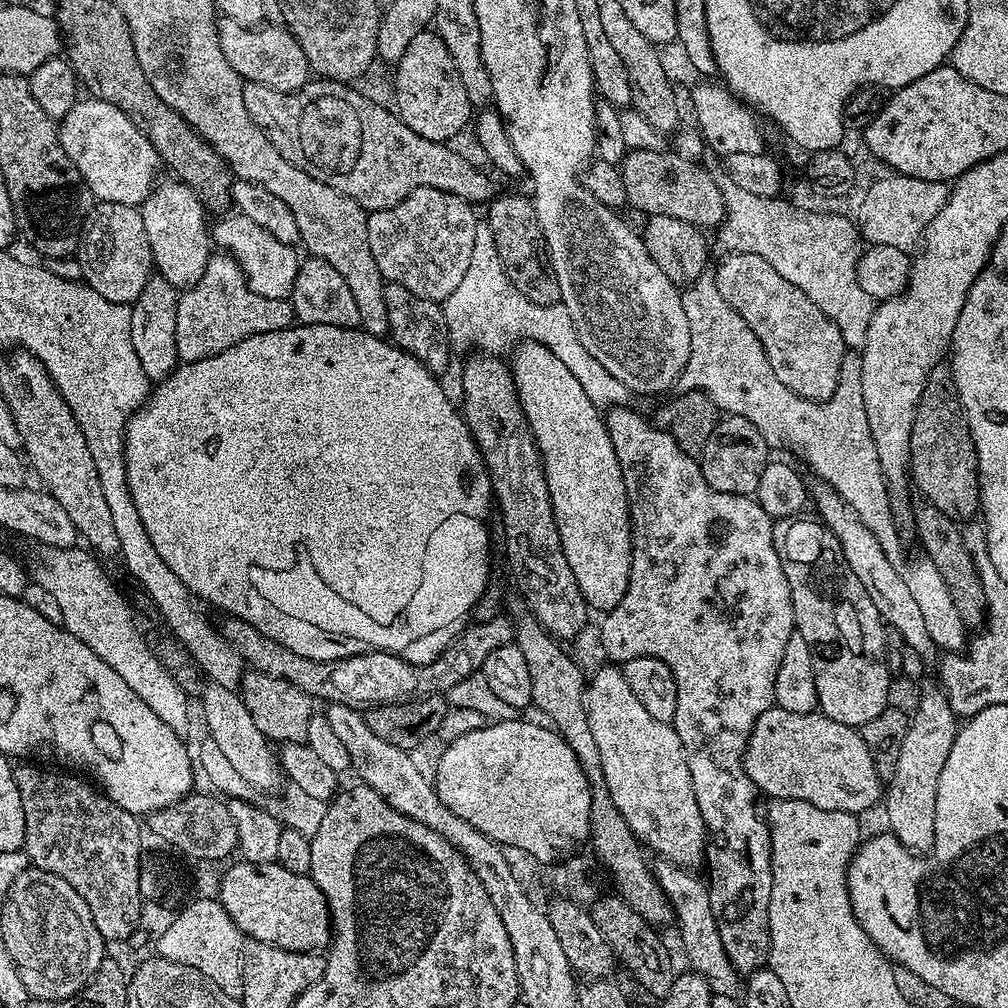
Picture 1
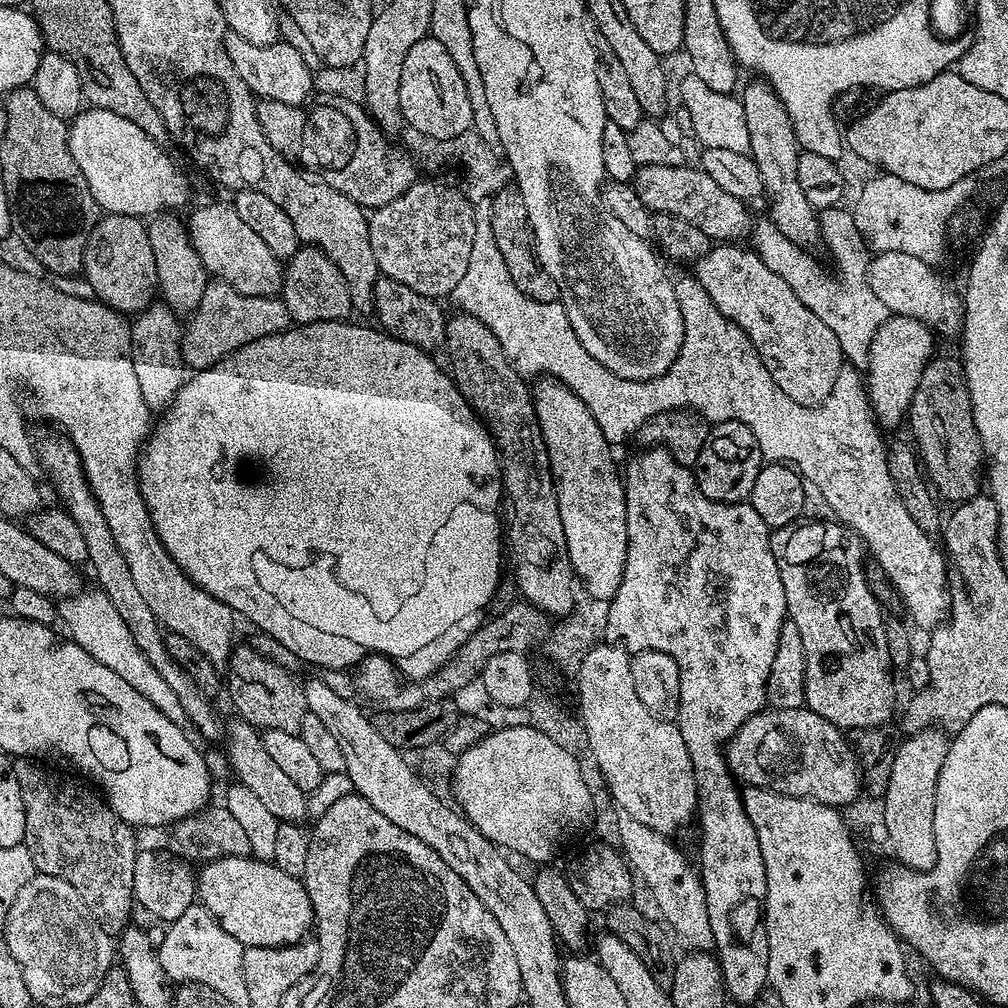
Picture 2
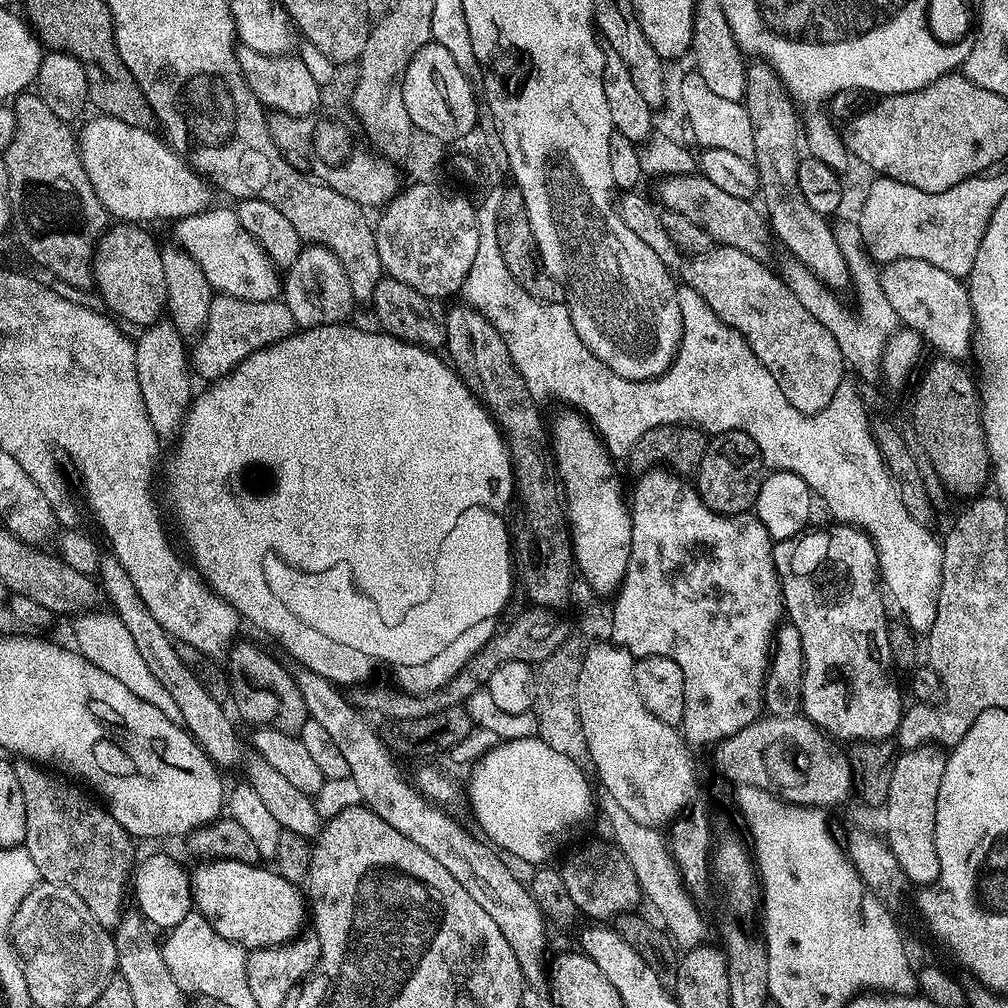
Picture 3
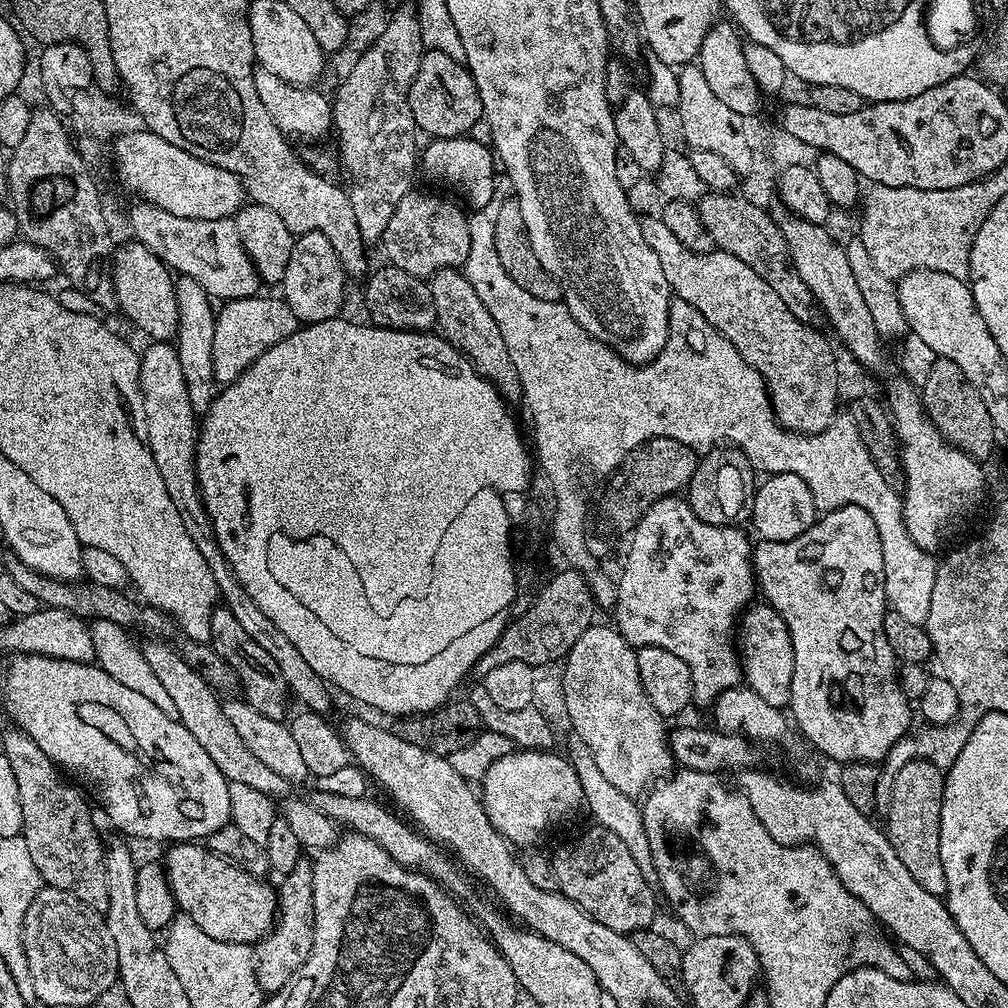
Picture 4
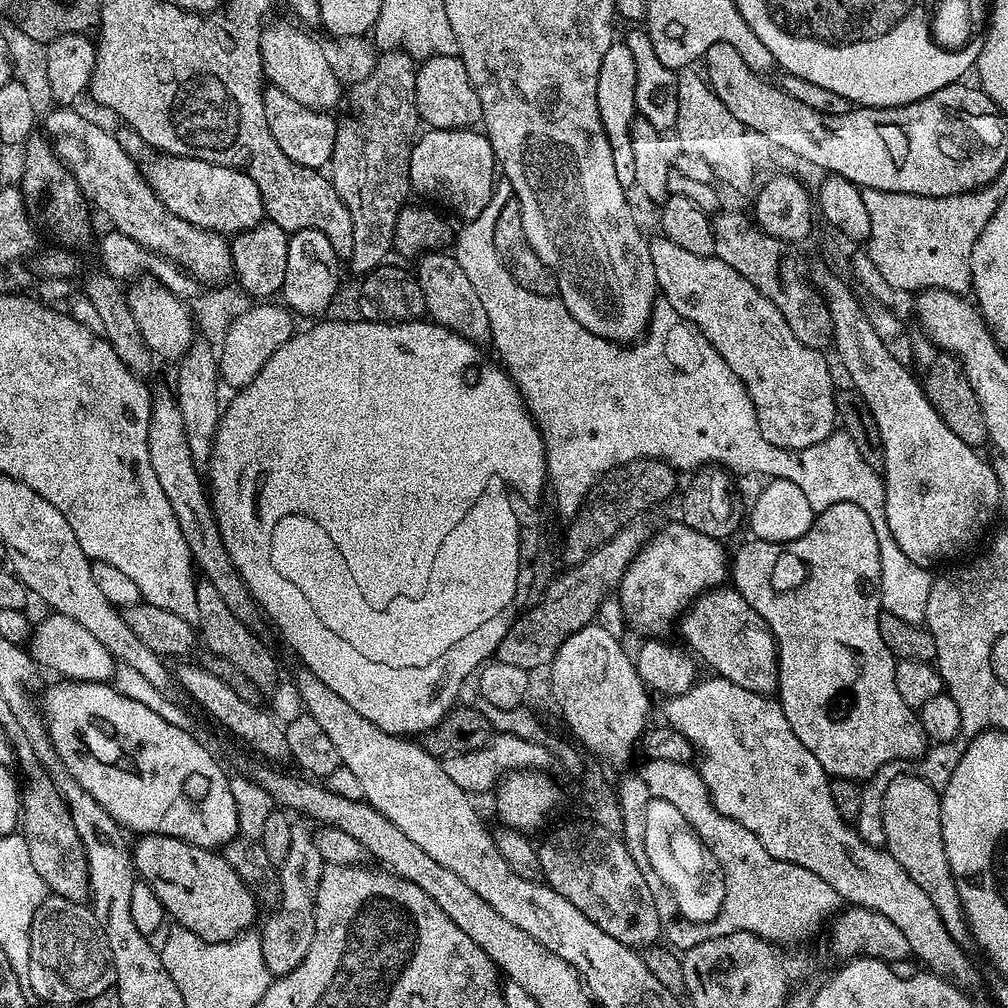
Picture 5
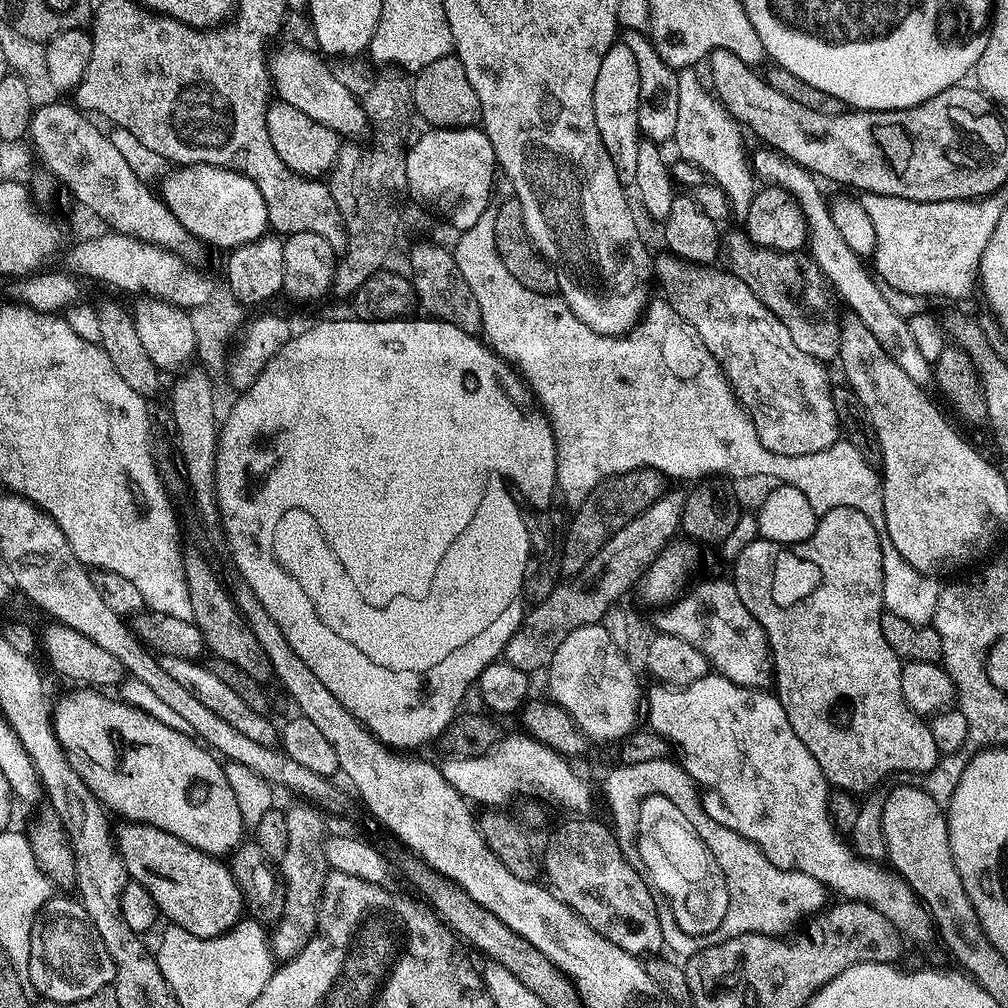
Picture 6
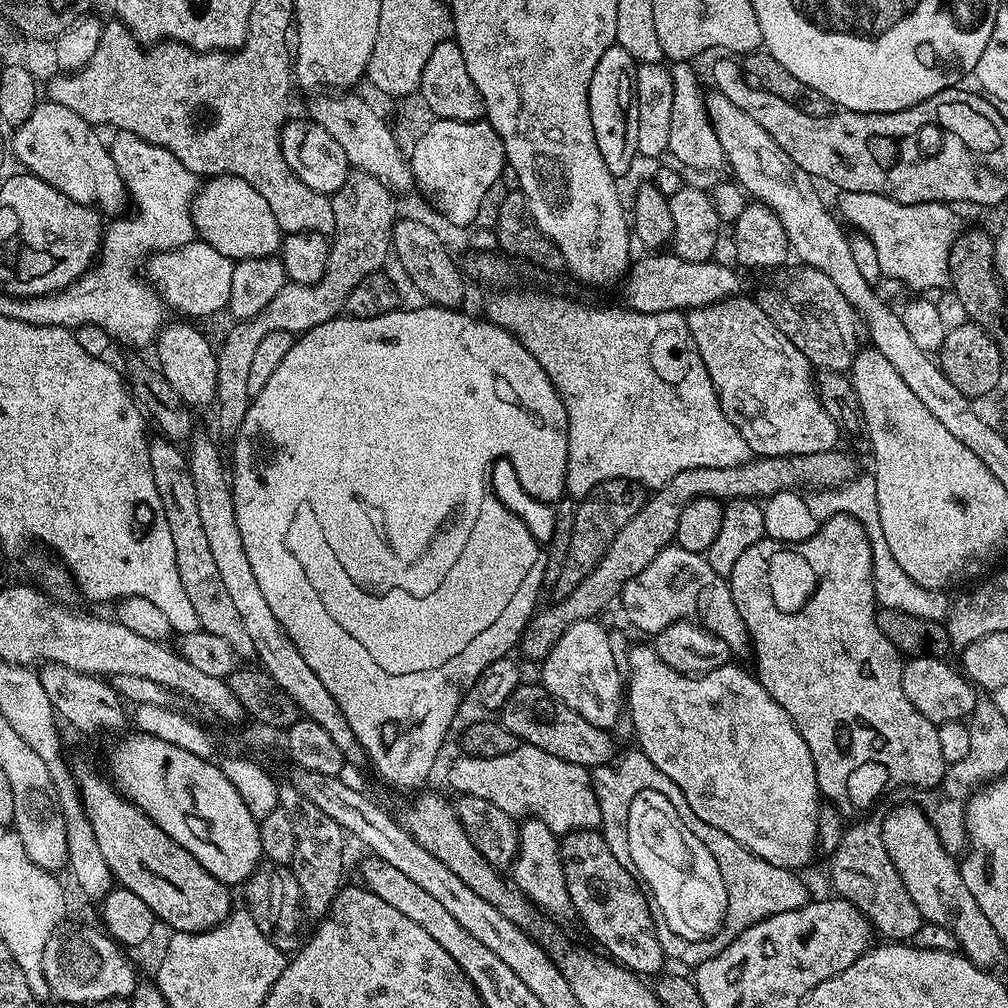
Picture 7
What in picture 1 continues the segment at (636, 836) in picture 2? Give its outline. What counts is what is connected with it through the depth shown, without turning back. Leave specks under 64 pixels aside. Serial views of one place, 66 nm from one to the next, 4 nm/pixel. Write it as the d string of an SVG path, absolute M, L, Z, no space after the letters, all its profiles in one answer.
M659 859L658 864L653 865L653 872L656 876L656 881L662 886L663 892L666 894L668 901L671 902L673 917L680 930L680 940L684 944L688 944L688 952L686 954L690 964L689 967L700 975L707 978L708 985L711 986L713 993L717 995L731 995L736 989L736 980L738 974L733 970L732 963L726 957L725 947L722 946L721 935L718 934L717 922L714 920L713 907L710 906L710 896L707 883L700 880L693 871L680 868L677 864L670 863L668 860Z

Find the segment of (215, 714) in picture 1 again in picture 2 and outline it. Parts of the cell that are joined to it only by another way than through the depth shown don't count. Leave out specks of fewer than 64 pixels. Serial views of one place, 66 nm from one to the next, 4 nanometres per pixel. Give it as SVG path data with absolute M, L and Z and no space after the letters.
M233 718L229 724L227 721L226 740L227 736L228 749L226 749L226 755L228 767L231 775L235 777L238 783L249 788L270 809L270 814L274 814L276 820L281 822L303 821L303 816L308 812L309 797L301 788L294 786L294 781L271 760L258 729L253 724L247 724L242 719Z

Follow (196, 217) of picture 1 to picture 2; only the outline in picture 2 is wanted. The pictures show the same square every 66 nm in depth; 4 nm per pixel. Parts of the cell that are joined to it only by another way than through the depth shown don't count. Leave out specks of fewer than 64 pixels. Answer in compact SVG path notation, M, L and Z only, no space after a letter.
M157 214L147 221L150 247L154 249L154 264L158 266L158 292L163 303L170 306L177 316L184 318L196 311L202 294L206 294L210 273L202 262L198 250L188 237L187 227L176 214Z

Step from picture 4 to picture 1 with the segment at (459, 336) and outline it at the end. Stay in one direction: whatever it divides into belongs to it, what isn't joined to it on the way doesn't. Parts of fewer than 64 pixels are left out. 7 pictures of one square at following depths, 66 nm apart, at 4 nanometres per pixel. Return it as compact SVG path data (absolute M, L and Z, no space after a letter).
M496 354L472 355L476 356L470 357L465 362L464 373L460 376L460 388L464 391L462 415L482 454L484 463L488 466L494 504L497 509L500 507L500 516L504 519L504 548L508 551L506 563L512 570L511 579L520 587L525 602L532 607L529 608L531 615L540 621L541 626L561 641L571 641L585 631L584 623L587 622L588 616L590 617L590 609L588 603L582 598L582 590L578 590L574 570L570 570L570 562L566 562L566 554L562 550L562 542L550 502L550 490L546 486L544 463L532 437L530 426L526 422L526 414L520 405L511 367L505 361L503 364L496 357L499 355Z

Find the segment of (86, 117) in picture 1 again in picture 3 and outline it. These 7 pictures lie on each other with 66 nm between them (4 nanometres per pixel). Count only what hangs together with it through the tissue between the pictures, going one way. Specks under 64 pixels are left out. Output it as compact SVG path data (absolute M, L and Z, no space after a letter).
M102 114L98 118L79 133L78 147L90 186L94 186L94 194L109 217L120 222L175 222L213 207L213 185L155 131L130 126L113 116Z

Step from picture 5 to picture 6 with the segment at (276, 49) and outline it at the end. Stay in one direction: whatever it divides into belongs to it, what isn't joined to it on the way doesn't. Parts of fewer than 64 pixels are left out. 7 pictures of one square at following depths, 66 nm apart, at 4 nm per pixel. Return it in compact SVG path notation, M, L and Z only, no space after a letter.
M288 48L276 57L271 57L270 75L274 81L275 95L283 103L294 106L294 110L302 110L302 114L314 118L314 122L330 126L330 130L334 130L342 138L362 135L364 127L369 127L370 124L363 103L346 88L344 80L337 73L335 76L323 64L325 61L315 51L312 52L307 52L304 48Z

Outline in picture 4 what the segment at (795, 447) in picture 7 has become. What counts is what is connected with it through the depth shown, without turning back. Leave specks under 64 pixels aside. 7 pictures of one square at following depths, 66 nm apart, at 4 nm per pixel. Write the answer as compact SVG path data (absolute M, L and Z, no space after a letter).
M652 216L639 217L642 238L646 238L646 246L654 250L658 262L662 266L662 274L666 274L666 282L672 287L673 293L678 298L682 298L710 322L725 336L738 350L738 354L758 370L758 374L764 380L768 388L768 397L772 399L772 410L776 413L776 418L780 425L789 432L802 432L811 434L813 432L824 432L826 426L837 415L836 395L840 392L840 376L836 373L836 356L832 353L833 341L823 336L820 332L815 332L815 327L802 324L774 294L774 286L766 286L742 258L734 258L734 254L726 254L719 250L710 252L695 252L686 250L670 230L666 230L663 219Z

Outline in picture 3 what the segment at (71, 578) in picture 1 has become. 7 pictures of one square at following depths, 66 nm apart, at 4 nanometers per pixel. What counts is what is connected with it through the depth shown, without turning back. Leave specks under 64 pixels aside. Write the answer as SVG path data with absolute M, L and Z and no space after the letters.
M112 610L104 611L88 611L75 617L77 644L75 647L80 655L85 656L94 666L98 666L98 670L106 670L106 674L114 674L114 678L118 678L122 686L127 686L134 694L138 694L142 702L150 702L150 706L158 706L158 710L162 710L166 718L179 721L178 705L174 703L174 698L170 698L166 686L162 686L162 682L158 682L158 678L154 678L153 672L146 666L146 661L142 659L142 654L138 651L132 635L126 630L122 618L118 618Z

